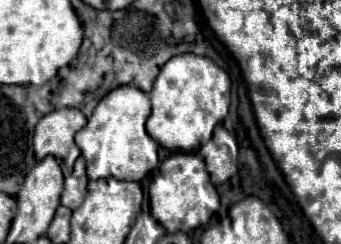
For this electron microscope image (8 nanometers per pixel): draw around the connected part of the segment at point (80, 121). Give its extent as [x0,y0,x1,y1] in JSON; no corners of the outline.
[35,108,87,177]

